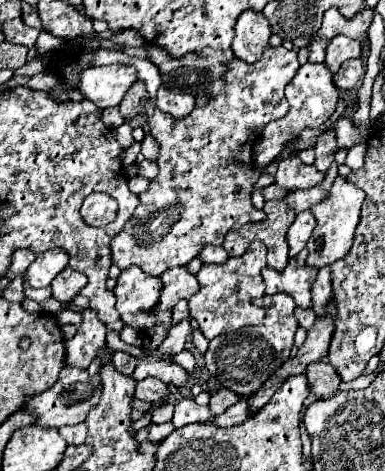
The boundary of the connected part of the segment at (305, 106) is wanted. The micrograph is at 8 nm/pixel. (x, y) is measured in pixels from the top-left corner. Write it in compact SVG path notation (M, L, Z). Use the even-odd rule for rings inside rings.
M305 63L295 73L293 81L285 87L285 97L291 105L289 113L283 119L277 119L277 121L269 123L265 127L263 135L259 137L257 145L253 147L253 159L255 159L257 167L267 167L273 159L277 159L287 149L287 143L297 139L301 131L323 125L337 109L339 89L335 87L333 73L329 73L329 67L325 63Z

